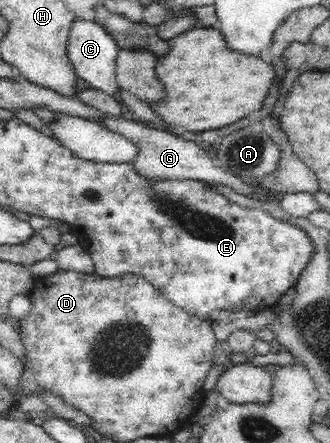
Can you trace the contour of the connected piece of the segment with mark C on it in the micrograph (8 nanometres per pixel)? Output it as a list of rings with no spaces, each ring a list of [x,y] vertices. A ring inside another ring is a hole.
[[[75,20],[67,37],[67,58],[73,66],[76,77],[89,84],[91,88],[117,97],[119,81],[116,77],[116,59],[120,51],[114,37],[98,22]]]

